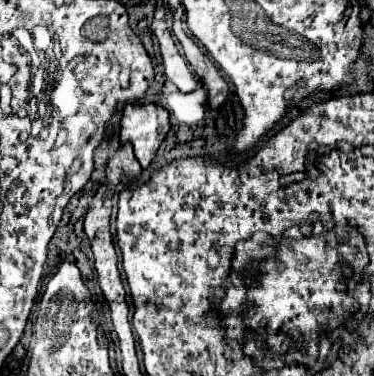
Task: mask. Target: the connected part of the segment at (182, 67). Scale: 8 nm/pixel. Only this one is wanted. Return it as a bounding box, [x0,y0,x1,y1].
[152,17,200,93]

